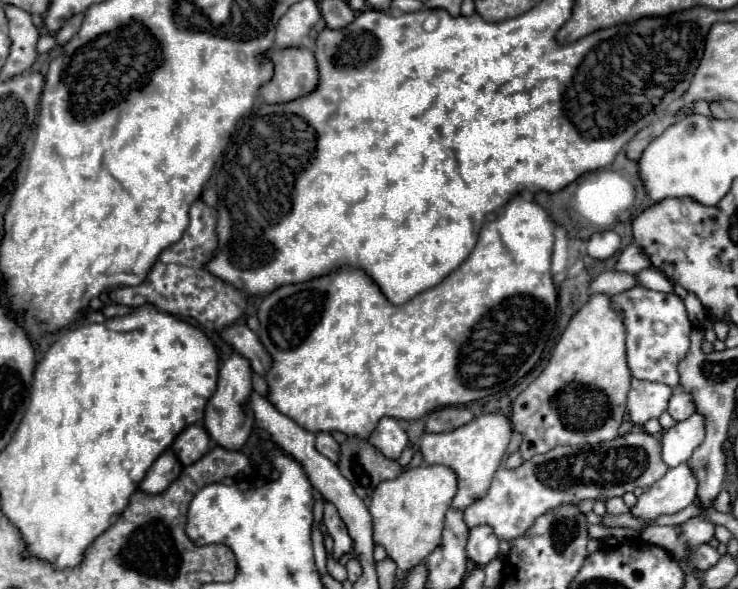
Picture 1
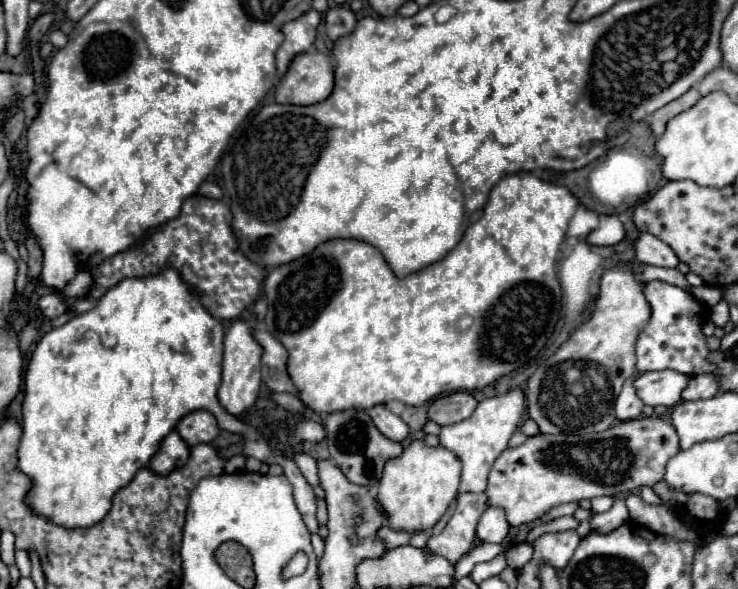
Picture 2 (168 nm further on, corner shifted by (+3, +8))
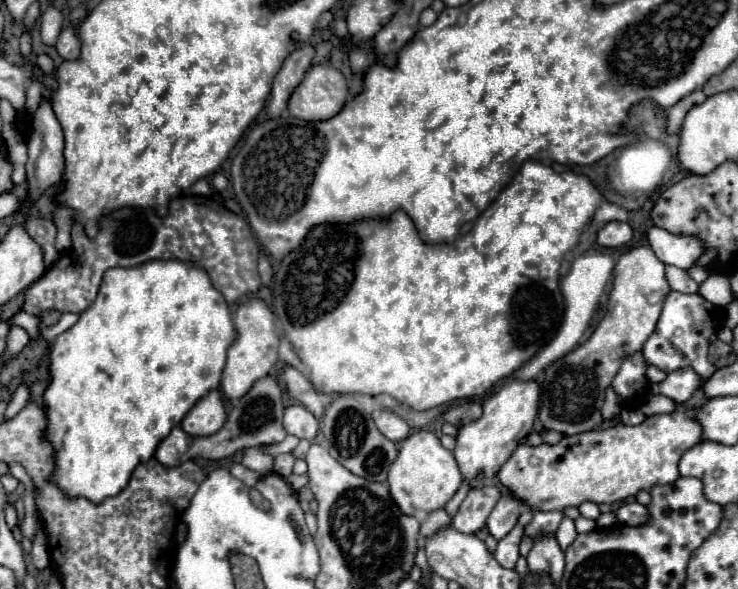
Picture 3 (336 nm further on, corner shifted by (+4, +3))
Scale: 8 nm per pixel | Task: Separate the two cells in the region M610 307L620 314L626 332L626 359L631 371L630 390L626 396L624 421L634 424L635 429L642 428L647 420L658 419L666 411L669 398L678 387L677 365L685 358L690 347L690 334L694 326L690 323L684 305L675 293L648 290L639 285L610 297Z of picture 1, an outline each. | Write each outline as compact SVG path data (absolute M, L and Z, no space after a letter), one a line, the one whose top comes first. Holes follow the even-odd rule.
M639 285L610 297L610 307L620 314L626 332L626 359L632 379L667 384L670 388L678 387L677 365L685 358L690 347L690 334L694 326L690 323L684 305L675 293L664 293L648 290Z
M632 379L626 396L624 421L642 428L647 420L658 419L666 411L674 388L667 384Z

